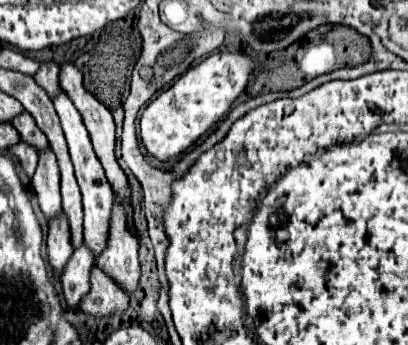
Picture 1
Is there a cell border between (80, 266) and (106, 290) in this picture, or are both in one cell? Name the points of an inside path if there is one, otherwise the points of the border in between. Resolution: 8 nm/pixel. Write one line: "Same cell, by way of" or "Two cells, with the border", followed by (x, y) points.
Two cells, with the border (79, 308), (82, 299), (89, 293), (89, 290), (91, 289), (91, 284), (89, 284), (89, 278), (91, 275), (92, 267), (94, 265)

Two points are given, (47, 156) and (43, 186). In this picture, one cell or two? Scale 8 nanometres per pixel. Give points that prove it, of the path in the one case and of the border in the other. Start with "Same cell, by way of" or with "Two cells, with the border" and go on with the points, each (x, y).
Same cell, by way of (41, 167)

